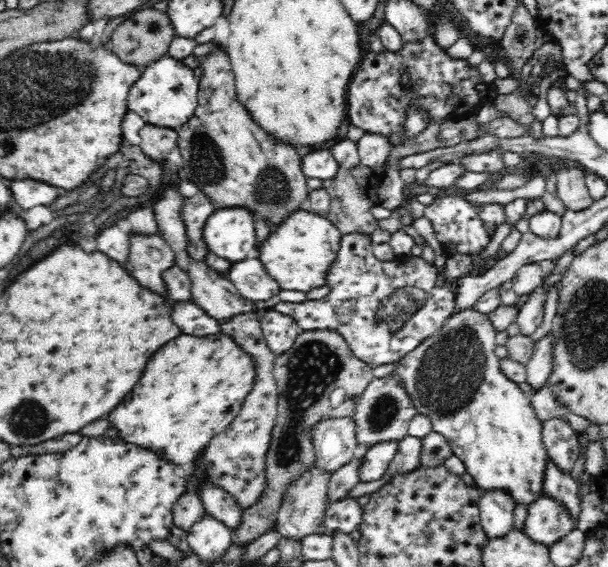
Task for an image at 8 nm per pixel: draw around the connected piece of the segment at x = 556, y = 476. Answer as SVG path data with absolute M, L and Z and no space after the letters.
M548 460L543 479L543 494L558 501L558 505L562 503L576 523L581 513L581 496L572 476L560 471L552 461Z

